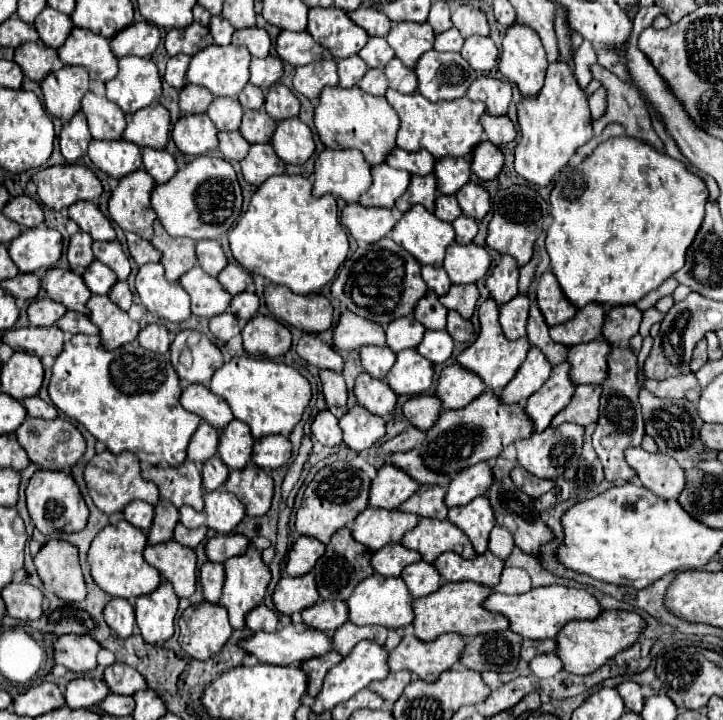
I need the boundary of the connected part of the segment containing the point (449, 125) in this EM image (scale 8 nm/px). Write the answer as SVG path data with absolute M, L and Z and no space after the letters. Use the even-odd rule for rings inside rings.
M394 89L386 91L386 99L400 117L400 131L396 135L396 145L404 151L428 149L434 155L434 159L464 157L464 155L472 153L472 149L484 137L484 129L480 125L480 115L486 111L486 107L480 101L470 101L468 97L462 97L458 101L430 103L418 91L404 95Z

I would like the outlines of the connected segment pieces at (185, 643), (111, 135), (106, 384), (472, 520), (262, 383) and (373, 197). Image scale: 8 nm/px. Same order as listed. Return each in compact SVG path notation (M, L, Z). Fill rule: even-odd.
M218 603L190 605L178 619L180 647L194 659L216 655L232 635L226 607Z
M86 93L82 99L82 113L88 119L88 127L94 139L120 139L126 127L124 113L116 103L108 101L106 97Z
M74 335L64 343L62 353L56 357L52 367L52 377L48 385L50 399L54 407L66 413L70 419L82 423L88 433L102 441L110 453L118 455L122 451L134 453L140 461L150 465L170 465L178 467L186 461L186 447L190 437L200 425L200 417L186 411L180 405L180 381L170 365L170 357L162 353L152 353L140 347L136 341L128 343L116 351L106 351L100 345L98 335Z
M476 497L464 507L450 509L448 521L454 523L456 527L460 527L468 535L468 539L478 555L488 549L488 535L490 535L492 527L496 525L496 521L494 521L494 513L492 513L492 507L486 497Z
M234 357L224 363L210 381L210 391L224 397L232 409L234 419L244 421L254 439L266 435L290 435L294 425L302 419L302 413L310 401L310 383L292 367L270 359L256 357Z
M386 163L372 167L372 177L374 177L372 187L360 197L360 203L364 207L388 207L388 209L392 209L396 199L406 191L406 187L410 183L408 171L388 167Z

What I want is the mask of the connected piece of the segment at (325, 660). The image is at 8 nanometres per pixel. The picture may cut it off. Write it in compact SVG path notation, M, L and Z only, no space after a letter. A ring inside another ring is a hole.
M330 651L322 657L314 657L314 659L308 659L300 665L300 669L308 675L308 695L310 697L316 697L318 691L322 689L322 681L324 681L324 675L342 661L342 655L336 653L336 651Z

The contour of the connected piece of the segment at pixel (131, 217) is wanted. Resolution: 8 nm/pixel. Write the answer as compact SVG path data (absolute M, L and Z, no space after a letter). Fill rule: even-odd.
M140 169L122 177L118 187L112 191L108 213L124 231L132 231L144 239L152 239L152 223L156 221L156 215L142 215L142 209L148 207L154 185L154 179Z

